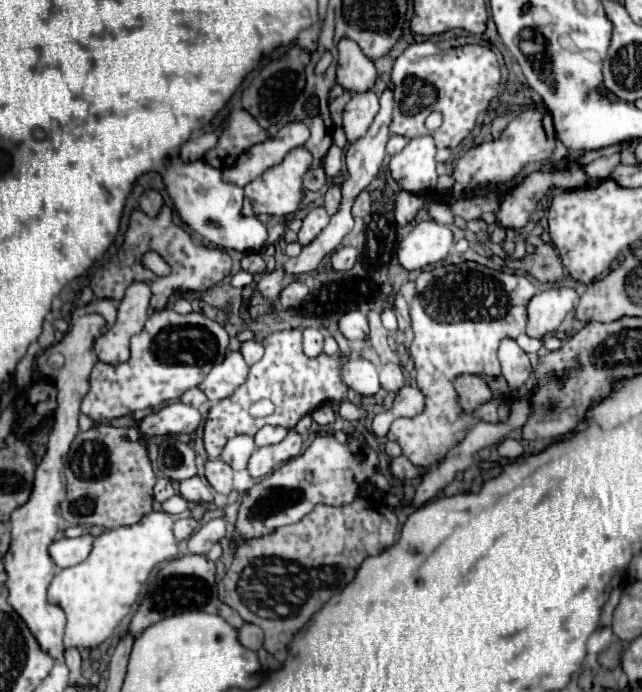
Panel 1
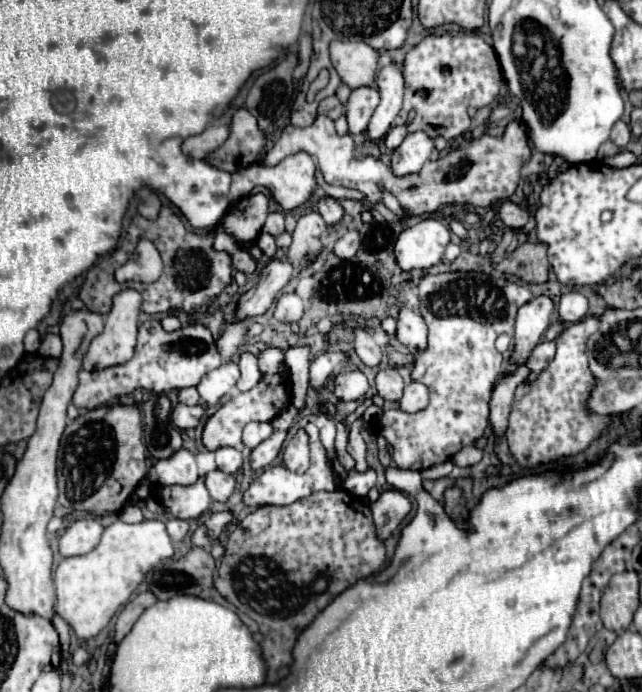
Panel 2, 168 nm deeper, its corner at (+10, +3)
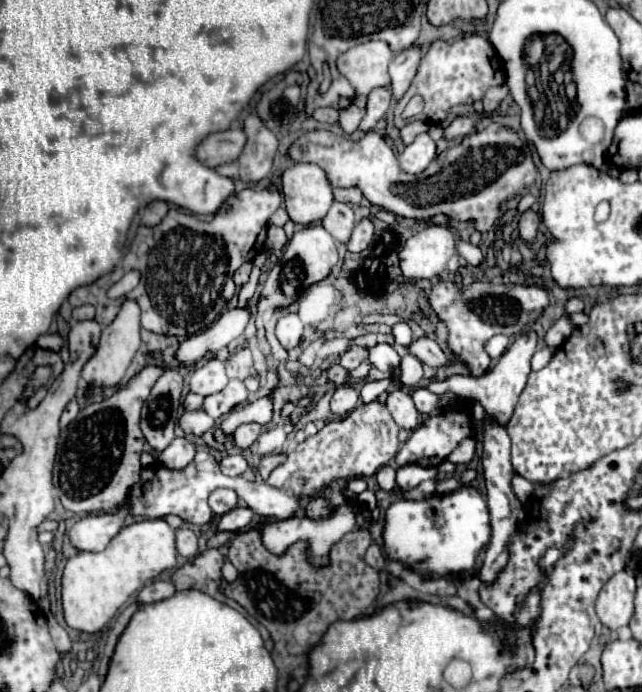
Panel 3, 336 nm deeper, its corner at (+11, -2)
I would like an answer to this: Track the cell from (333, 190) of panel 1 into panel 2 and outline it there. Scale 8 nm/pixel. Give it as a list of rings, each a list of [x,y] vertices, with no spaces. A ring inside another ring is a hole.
[[[322,196],[318,200],[318,212],[322,214],[322,218],[328,226],[336,226],[344,218],[344,208],[340,206],[338,200],[334,200],[330,196]]]

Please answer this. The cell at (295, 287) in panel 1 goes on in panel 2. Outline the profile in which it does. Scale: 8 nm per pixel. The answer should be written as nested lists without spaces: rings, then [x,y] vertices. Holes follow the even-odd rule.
[[[284,294],[278,304],[276,304],[276,310],[274,310],[274,318],[280,320],[280,322],[296,322],[302,318],[302,312],[304,312],[304,306],[302,306],[302,300],[296,296],[296,294]]]

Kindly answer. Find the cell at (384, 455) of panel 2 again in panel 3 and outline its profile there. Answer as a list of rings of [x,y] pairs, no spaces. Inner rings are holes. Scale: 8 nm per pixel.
[[[389,465],[381,467],[381,471],[377,471],[377,483],[385,491],[397,491],[397,487],[395,487],[395,469],[389,467]]]

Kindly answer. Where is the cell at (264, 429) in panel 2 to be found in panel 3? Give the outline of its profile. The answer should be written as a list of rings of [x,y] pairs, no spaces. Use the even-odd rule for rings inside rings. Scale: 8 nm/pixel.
[[[245,423],[235,429],[235,445],[239,449],[249,449],[261,435],[261,425],[257,423]]]

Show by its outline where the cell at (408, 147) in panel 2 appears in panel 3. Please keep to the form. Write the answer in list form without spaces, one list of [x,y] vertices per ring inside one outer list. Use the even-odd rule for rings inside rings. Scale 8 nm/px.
[[[421,133],[399,155],[399,167],[401,171],[415,175],[425,171],[433,159],[435,159],[435,141],[429,137],[429,133]]]

